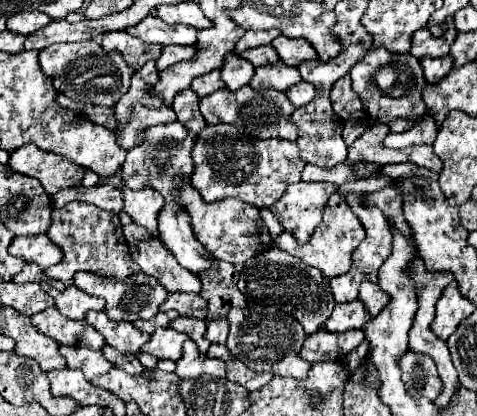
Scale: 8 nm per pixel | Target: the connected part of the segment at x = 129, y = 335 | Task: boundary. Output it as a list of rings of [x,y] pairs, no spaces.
[[[89,311],[87,313],[87,323],[91,327],[95,327],[103,337],[105,343],[115,347],[121,353],[133,353],[137,355],[141,351],[141,347],[147,343],[149,333],[137,331],[131,323],[127,321],[111,321],[103,311]]]

